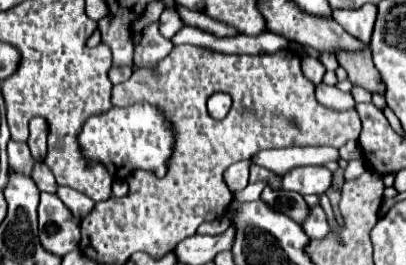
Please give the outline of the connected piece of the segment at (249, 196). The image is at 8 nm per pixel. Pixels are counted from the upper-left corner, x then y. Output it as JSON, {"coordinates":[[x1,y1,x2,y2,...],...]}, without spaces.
{"coordinates":[[262,181,254,184,249,183,242,191,234,194,234,198,239,202,250,202,258,200,260,199,260,195,266,186,266,183]]}

